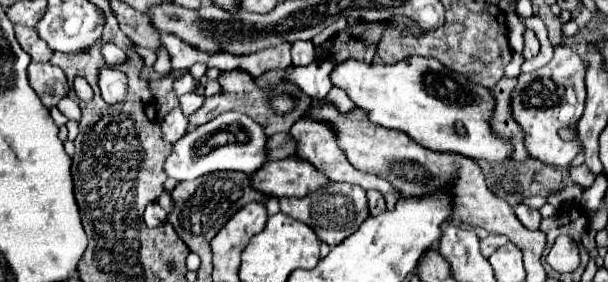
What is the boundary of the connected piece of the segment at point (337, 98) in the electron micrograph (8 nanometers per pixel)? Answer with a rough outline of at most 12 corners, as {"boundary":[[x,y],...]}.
{"boundary":[[335,86],[324,99],[312,105],[333,103],[338,111],[349,113],[356,108],[347,94]]}

